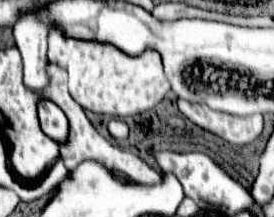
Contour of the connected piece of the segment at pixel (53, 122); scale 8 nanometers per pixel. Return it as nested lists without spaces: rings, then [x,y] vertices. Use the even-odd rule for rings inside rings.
[[[39,102],[39,120],[43,132],[55,142],[67,142],[69,136],[69,124],[59,106],[53,102]]]

